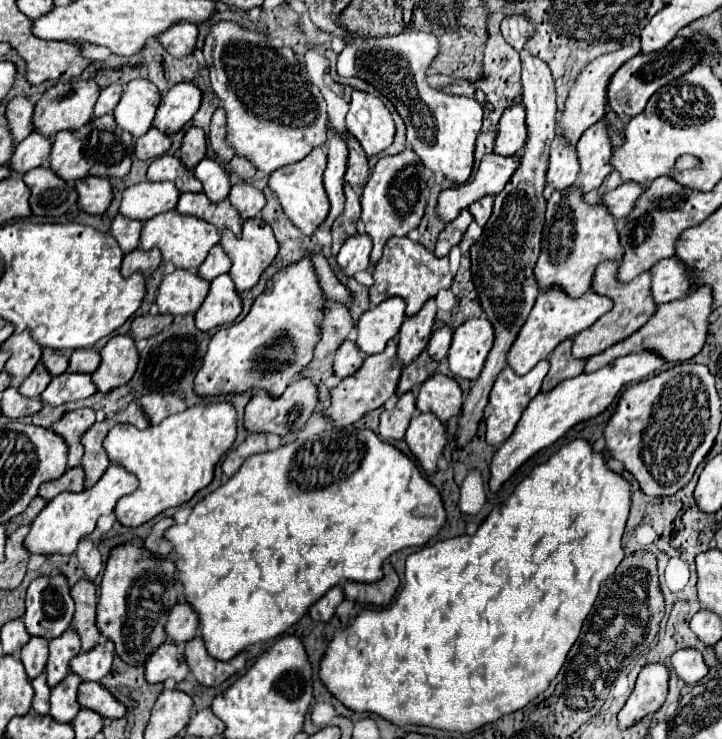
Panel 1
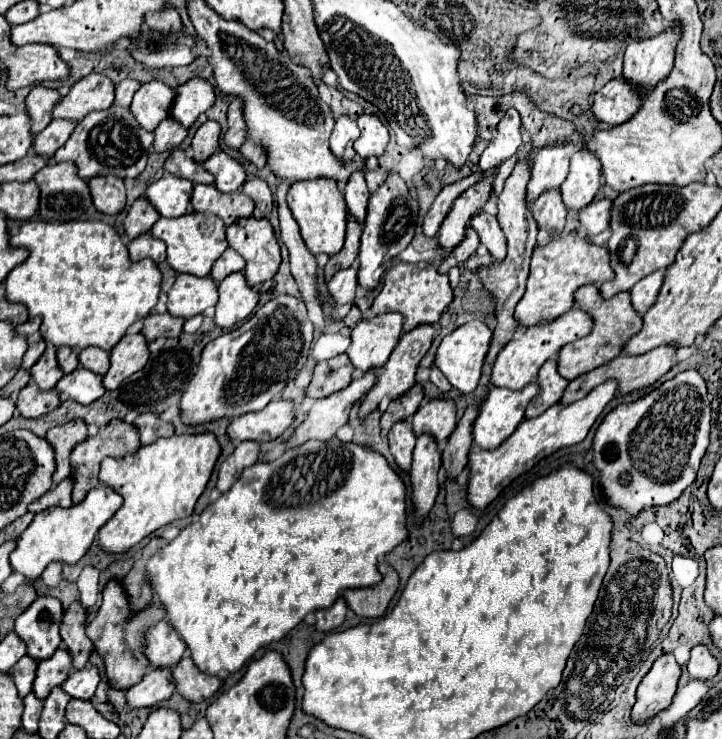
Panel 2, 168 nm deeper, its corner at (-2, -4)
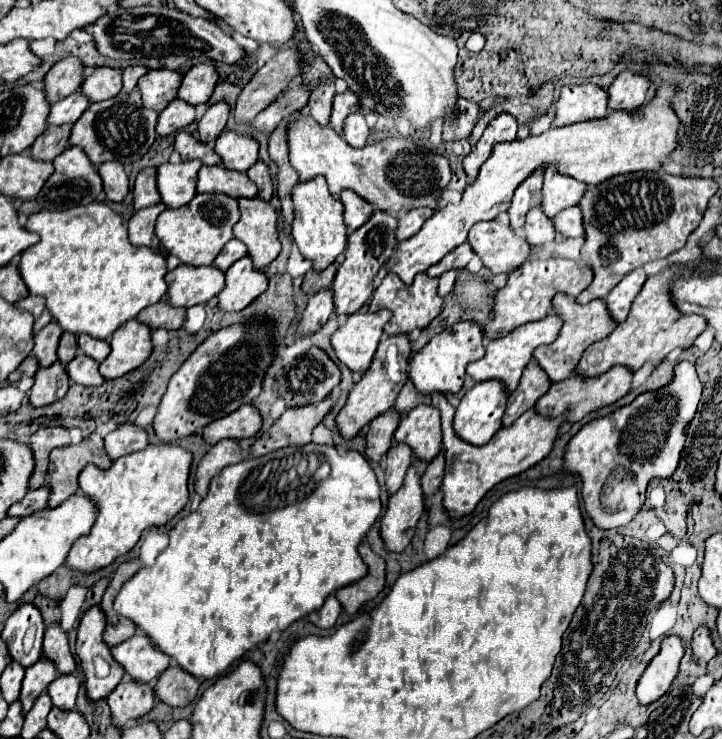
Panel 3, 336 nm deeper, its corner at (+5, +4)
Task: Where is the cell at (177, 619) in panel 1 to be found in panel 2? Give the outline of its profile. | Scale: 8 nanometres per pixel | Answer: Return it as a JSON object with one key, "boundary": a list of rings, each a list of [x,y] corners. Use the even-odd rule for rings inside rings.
{"boundary":[[[167,620],[157,622],[151,630],[145,632],[143,654],[153,668],[173,668],[181,660],[185,650],[187,646]]]}

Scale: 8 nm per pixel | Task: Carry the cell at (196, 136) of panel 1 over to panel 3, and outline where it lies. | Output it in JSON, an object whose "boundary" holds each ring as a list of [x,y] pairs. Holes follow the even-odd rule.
{"boundary":[[[218,102],[218,104],[214,104],[214,106],[210,106],[210,108],[206,110],[206,114],[204,114],[204,116],[200,118],[200,122],[198,122],[198,138],[200,138],[200,142],[204,142],[204,144],[208,144],[208,146],[214,144],[216,136],[218,136],[218,134],[224,130],[224,126],[226,126],[228,112],[230,112],[230,108],[228,108],[228,104],[224,104],[224,102]]]}

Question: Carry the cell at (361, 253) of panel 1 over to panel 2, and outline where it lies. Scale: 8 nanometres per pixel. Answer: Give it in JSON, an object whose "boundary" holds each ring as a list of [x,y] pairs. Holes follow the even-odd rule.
{"boundary":[[[345,268],[339,270],[331,282],[327,284],[329,288],[329,296],[331,296],[331,318],[335,322],[343,320],[349,312],[349,308],[353,306],[355,300],[355,288],[357,288],[357,268]]]}

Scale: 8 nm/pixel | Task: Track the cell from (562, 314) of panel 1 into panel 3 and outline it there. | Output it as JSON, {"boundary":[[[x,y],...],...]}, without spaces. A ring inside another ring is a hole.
{"boundary":[[[550,312],[544,320],[540,322],[528,322],[528,324],[522,324],[520,328],[516,328],[514,332],[502,336],[502,338],[496,338],[496,340],[490,340],[490,344],[486,346],[486,354],[484,358],[468,364],[468,374],[476,380],[476,382],[482,382],[482,380],[492,380],[492,378],[498,378],[498,380],[504,380],[506,388],[512,392],[516,388],[516,384],[520,382],[520,376],[526,368],[526,364],[530,362],[534,350],[540,346],[540,344],[552,344],[552,340],[556,340],[560,328],[562,328],[564,320],[562,316],[558,316],[556,312]]]}

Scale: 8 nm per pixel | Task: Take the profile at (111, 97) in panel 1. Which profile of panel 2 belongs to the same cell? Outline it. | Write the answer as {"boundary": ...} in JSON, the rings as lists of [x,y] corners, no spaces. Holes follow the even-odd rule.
{"boundary":[[[123,80],[117,84],[117,90],[115,90],[115,104],[119,106],[129,106],[131,100],[133,100],[133,94],[139,90],[141,82],[137,80]]]}

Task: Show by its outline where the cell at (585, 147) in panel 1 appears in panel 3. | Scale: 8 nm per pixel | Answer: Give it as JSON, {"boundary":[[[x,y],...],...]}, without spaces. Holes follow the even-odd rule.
{"boundary":[[[550,164],[544,174],[542,188],[542,208],[548,218],[554,218],[560,210],[570,208],[582,200],[586,192],[586,184],[580,180],[572,180],[572,176],[562,176],[556,164]]]}

